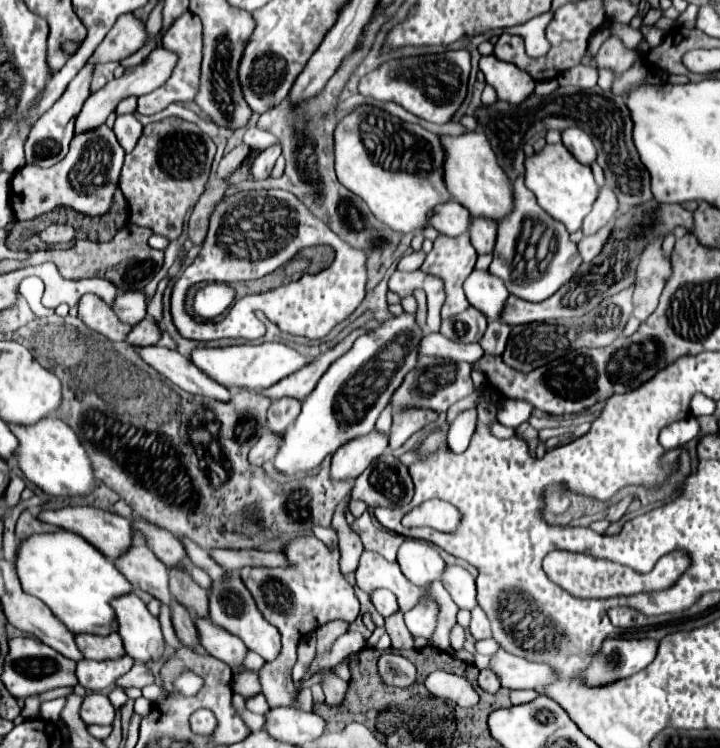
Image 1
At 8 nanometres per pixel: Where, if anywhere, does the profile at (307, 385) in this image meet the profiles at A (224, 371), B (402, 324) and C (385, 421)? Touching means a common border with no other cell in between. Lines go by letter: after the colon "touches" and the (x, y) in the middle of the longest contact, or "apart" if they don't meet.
A: touches (287, 376)
B: touches (329, 366)
C: apart

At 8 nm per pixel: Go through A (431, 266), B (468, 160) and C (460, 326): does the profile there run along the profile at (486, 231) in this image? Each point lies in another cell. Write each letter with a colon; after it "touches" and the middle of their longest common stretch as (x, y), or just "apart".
A: touches (472, 244)
B: touches (487, 218)
C: apart

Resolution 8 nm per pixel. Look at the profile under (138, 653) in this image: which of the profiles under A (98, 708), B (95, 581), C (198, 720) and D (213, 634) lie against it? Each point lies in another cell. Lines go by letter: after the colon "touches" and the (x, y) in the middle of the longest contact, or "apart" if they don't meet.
A: apart
B: touches (115, 611)
C: apart
D: apart

